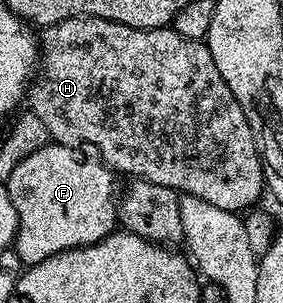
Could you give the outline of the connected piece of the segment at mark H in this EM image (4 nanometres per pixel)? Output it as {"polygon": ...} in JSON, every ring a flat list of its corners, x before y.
{"polygon":[[94,16,64,18,40,33,41,71,28,87,27,106,46,126,54,143,74,148,90,146,106,167,134,170,148,182,169,186,181,194,194,194,219,208,245,212,256,207,253,205,267,190,267,170,259,142,239,100,227,88,227,80,219,76,204,41,181,38,172,28,140,30]]}

